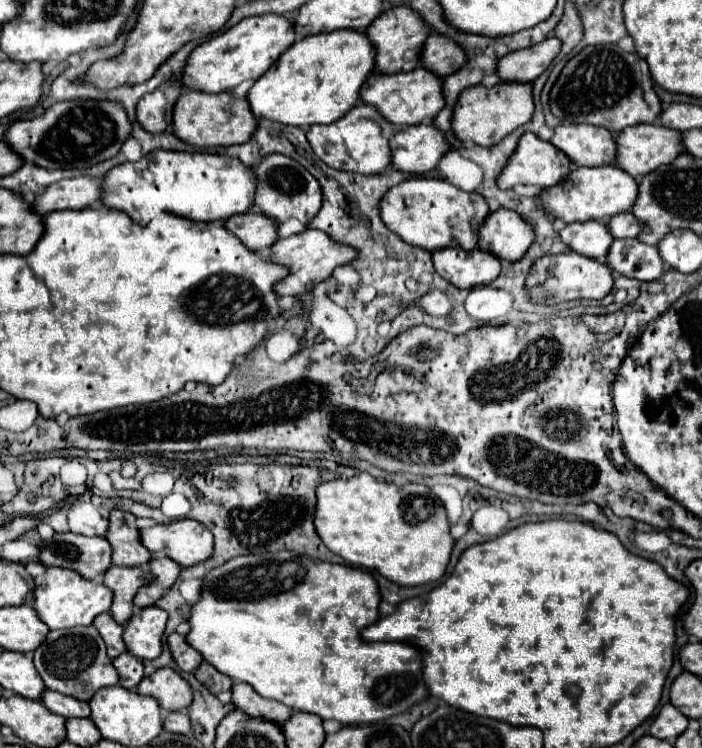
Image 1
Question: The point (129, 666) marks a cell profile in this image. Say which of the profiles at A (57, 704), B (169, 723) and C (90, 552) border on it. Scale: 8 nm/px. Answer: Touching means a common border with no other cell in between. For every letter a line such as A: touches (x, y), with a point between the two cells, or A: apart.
A: apart
B: apart
C: apart

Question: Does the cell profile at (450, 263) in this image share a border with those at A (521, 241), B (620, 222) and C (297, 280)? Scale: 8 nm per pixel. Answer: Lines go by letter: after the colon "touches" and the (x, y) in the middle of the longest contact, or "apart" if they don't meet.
A: touches (489, 252)
B: apart
C: apart

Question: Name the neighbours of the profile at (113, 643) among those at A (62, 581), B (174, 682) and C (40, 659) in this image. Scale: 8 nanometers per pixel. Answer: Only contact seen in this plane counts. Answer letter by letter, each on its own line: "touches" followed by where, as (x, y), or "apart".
A: touches (98, 614)
B: apart
C: touches (103, 640)

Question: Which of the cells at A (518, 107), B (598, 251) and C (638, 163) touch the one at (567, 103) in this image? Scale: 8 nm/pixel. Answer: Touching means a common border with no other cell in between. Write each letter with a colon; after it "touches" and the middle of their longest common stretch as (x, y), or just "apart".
A: apart
B: apart
C: touches (635, 125)

